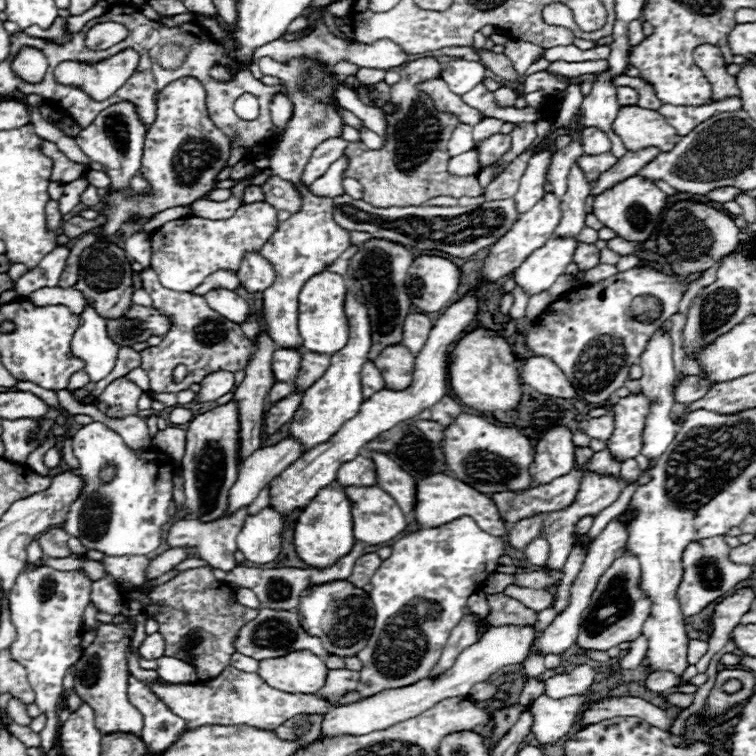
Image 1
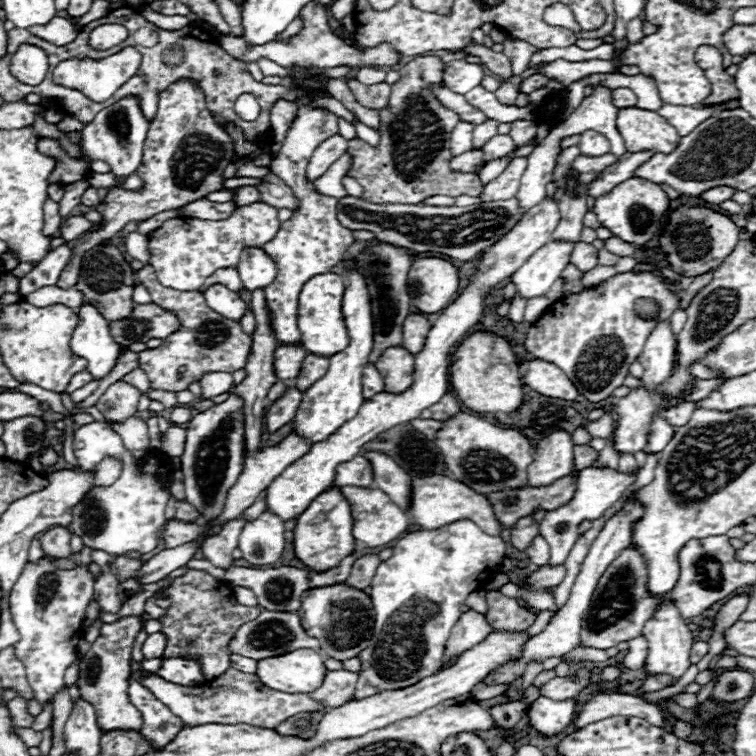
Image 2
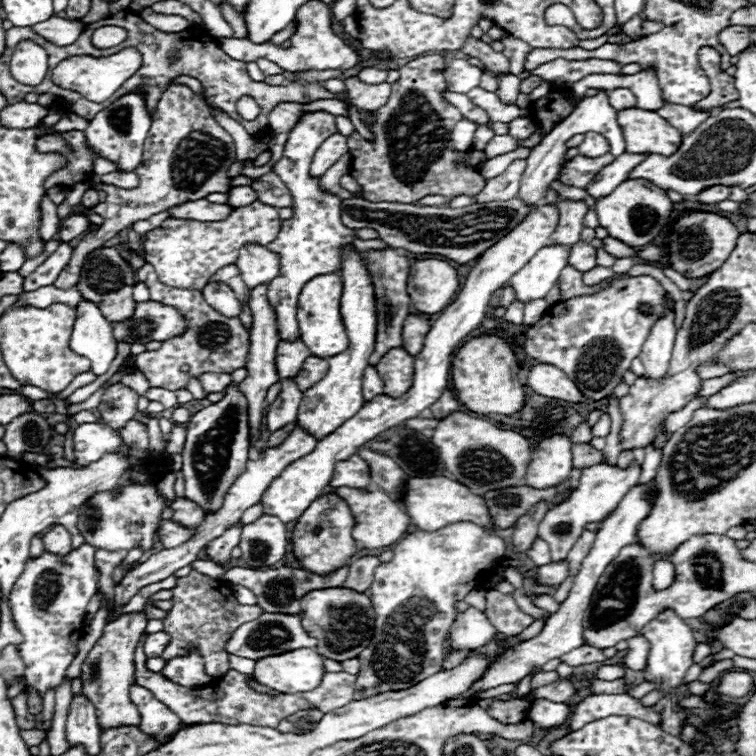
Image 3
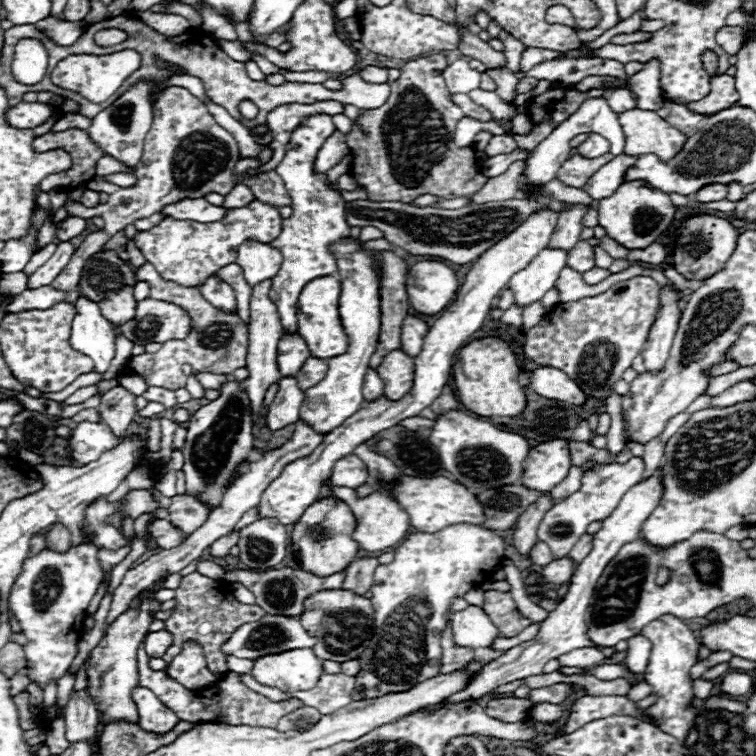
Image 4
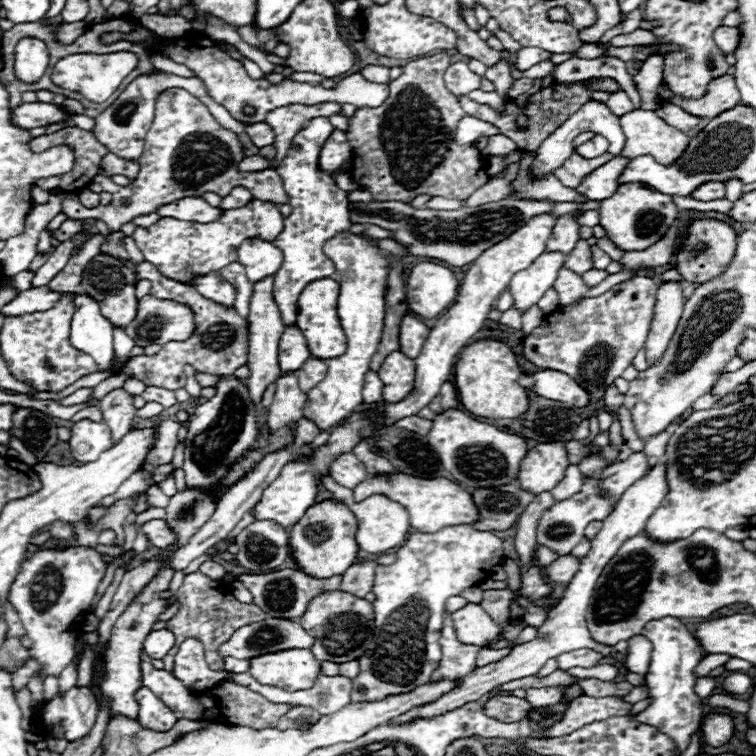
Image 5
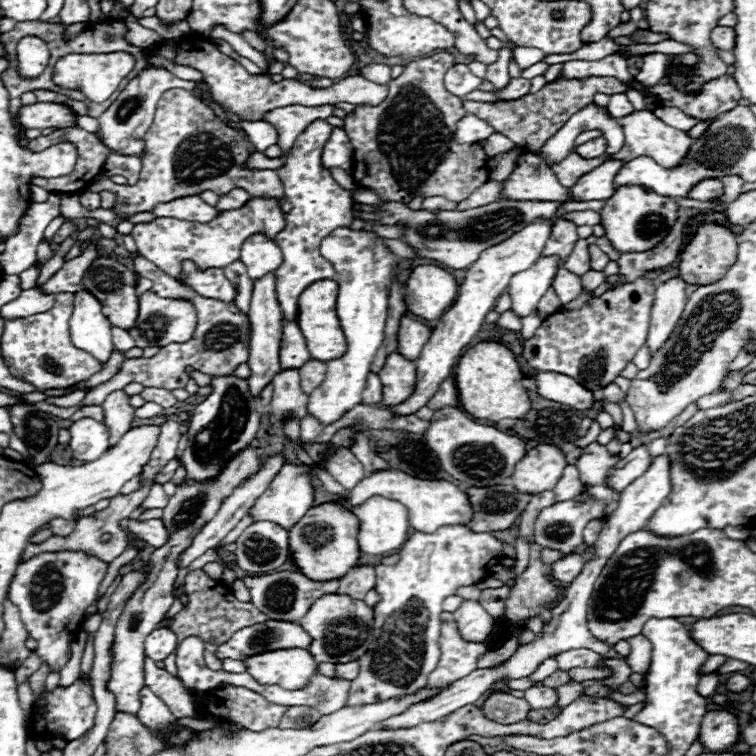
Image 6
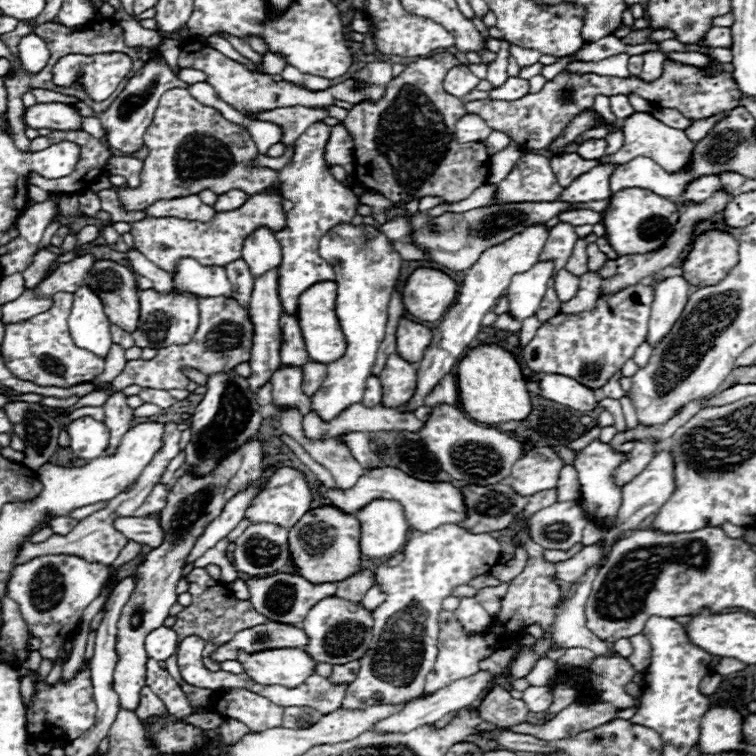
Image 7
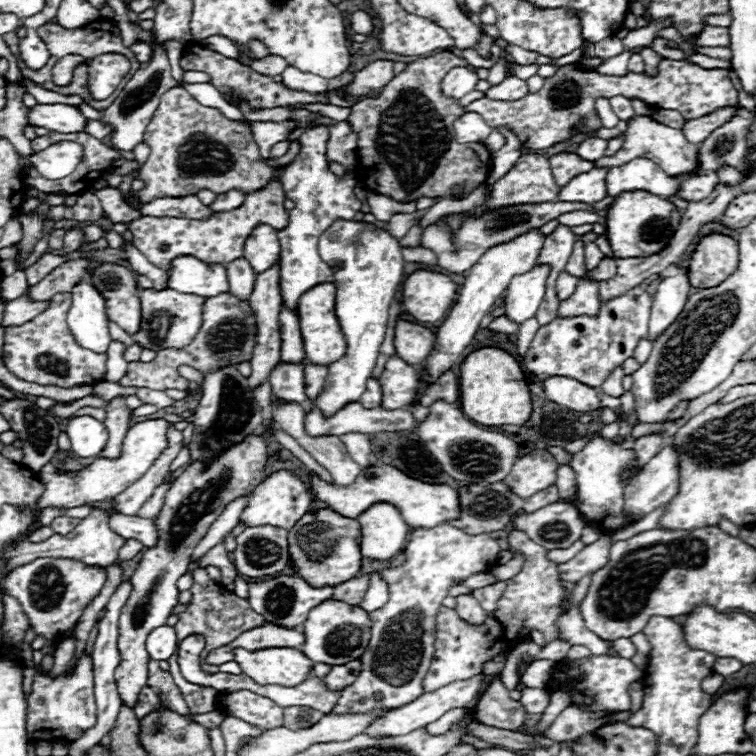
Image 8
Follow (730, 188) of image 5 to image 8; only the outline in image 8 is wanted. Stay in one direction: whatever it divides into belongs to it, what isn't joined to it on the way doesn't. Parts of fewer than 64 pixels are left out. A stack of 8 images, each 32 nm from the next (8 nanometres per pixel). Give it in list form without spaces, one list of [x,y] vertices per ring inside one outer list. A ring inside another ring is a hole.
[[[726,166],[726,168],[720,168],[716,174],[718,174],[718,178],[722,180],[722,183],[731,186],[739,185],[745,180],[739,171],[729,166]]]

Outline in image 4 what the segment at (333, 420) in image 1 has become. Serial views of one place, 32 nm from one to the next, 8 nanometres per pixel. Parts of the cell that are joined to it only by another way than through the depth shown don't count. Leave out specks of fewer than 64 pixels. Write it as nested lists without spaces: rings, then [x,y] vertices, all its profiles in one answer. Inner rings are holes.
[[[350,237],[331,244],[329,251],[336,256],[338,276],[342,282],[338,310],[342,316],[342,324],[348,336],[348,352],[344,356],[336,356],[336,360],[326,360],[328,372],[320,384],[306,390],[306,400],[300,408],[300,418],[312,424],[318,432],[330,432],[338,428],[346,418],[360,410],[364,404],[362,384],[364,374],[368,370],[370,356],[376,352],[376,344],[380,338],[380,272],[376,270],[378,260],[372,258],[374,250],[366,250],[360,245],[360,240]]]

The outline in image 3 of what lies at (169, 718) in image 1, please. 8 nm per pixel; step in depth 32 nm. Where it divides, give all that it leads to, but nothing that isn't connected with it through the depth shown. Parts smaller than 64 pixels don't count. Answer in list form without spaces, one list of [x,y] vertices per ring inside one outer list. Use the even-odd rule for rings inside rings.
[[[136,684],[130,690],[130,698],[142,716],[140,718],[140,730],[142,732],[152,734],[158,740],[162,740],[168,734],[178,730],[182,720],[168,706],[164,706],[160,700],[156,700],[156,696],[150,690]]]

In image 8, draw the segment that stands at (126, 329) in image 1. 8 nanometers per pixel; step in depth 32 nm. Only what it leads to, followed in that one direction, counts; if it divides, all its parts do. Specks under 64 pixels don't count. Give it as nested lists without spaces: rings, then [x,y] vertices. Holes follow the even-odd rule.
[[[154,288],[140,292],[142,304],[142,326],[140,332],[134,334],[134,342],[142,348],[164,350],[164,348],[186,348],[192,344],[192,338],[202,328],[202,306],[208,298],[192,296],[176,290],[156,292]]]

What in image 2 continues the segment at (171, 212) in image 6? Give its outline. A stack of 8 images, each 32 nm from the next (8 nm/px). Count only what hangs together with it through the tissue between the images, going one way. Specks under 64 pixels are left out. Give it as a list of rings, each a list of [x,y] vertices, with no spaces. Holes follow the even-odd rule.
[[[200,198],[200,200],[192,202],[192,204],[182,206],[178,216],[180,218],[198,218],[198,220],[224,220],[234,210],[236,210],[236,206],[232,202],[216,204],[216,202],[210,202],[206,198]]]

